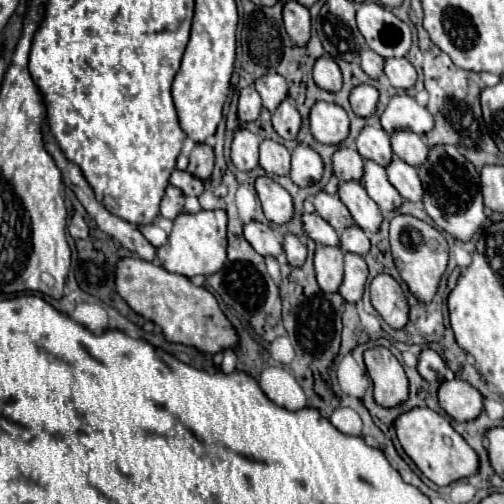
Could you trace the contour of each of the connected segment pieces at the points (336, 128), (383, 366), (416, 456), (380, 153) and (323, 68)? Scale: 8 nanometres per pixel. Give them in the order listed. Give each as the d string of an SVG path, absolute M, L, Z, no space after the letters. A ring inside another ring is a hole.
M316 102L310 110L310 132L322 144L340 144L348 136L350 120L342 106Z
M368 348L364 352L364 362L368 376L374 382L374 400L380 406L392 408L406 400L408 378L404 374L404 368L388 348Z
M412 408L408 412L402 412L394 420L394 428L396 428L396 436L398 436L404 452L408 454L408 458L434 484L448 486L454 480L476 474L476 470L478 470L476 452L466 444L466 440L462 440L462 436L458 432L454 432L450 422L444 416L440 416L438 412L434 412L430 408Z
M376 126L362 128L362 132L356 138L356 148L364 160L374 160L380 166L386 166L392 160L390 136L382 128L376 128Z
M322 56L314 64L314 82L330 92L336 92L342 88L342 74L338 64L330 56Z

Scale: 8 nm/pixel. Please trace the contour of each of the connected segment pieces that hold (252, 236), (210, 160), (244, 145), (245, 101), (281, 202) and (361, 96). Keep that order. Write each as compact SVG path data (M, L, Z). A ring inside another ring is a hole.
M252 220L252 222L244 224L244 236L250 242L250 246L262 256L278 256L278 254L282 254L282 244L274 236L272 228L262 224L262 222Z
M196 144L190 154L188 174L196 176L202 182L208 182L212 176L212 168L214 168L214 150L206 144Z
M240 128L232 140L232 164L238 170L252 170L258 166L258 144L260 136L248 128Z
M254 86L242 88L240 96L238 96L238 118L242 122L252 122L258 118L260 108L262 108L262 102L260 102L256 88Z
M260 176L256 178L254 186L262 202L262 210L270 222L284 224L292 218L292 196L278 182L274 182L270 176Z
M370 84L354 86L350 92L350 106L356 116L364 116L364 118L370 116L376 108L376 102L378 102L378 90Z

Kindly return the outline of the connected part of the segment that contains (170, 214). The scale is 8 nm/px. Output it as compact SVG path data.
M168 186L164 192L164 198L160 202L160 216L174 220L180 214L182 204L184 204L182 192L178 192L178 188L174 188L174 186Z

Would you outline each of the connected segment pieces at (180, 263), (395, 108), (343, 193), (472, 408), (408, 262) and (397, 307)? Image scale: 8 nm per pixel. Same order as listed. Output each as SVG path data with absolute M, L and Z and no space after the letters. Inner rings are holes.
M200 210L198 214L180 214L168 236L168 244L156 250L158 262L174 274L192 278L218 272L226 262L226 214L222 210Z
M408 94L392 96L380 116L380 122L388 134L396 130L412 130L416 134L426 134L434 126L434 118L430 116L430 112Z
M342 180L338 186L338 196L344 202L344 206L348 208L348 212L352 214L354 222L366 230L366 232L376 232L380 228L382 222L382 214L380 208L376 206L376 202L366 194L366 190L362 188L360 182L346 182Z
M446 378L438 386L438 402L458 422L474 420L482 412L482 394L460 378Z
M396 214L390 220L390 248L394 264L402 276L402 280L408 284L410 292L420 302L430 302L436 294L438 282L446 270L448 264L448 244L442 232L438 232L434 226L410 216L410 214Z
M378 274L370 282L370 302L392 328L406 326L408 302L402 294L400 284L390 274Z

